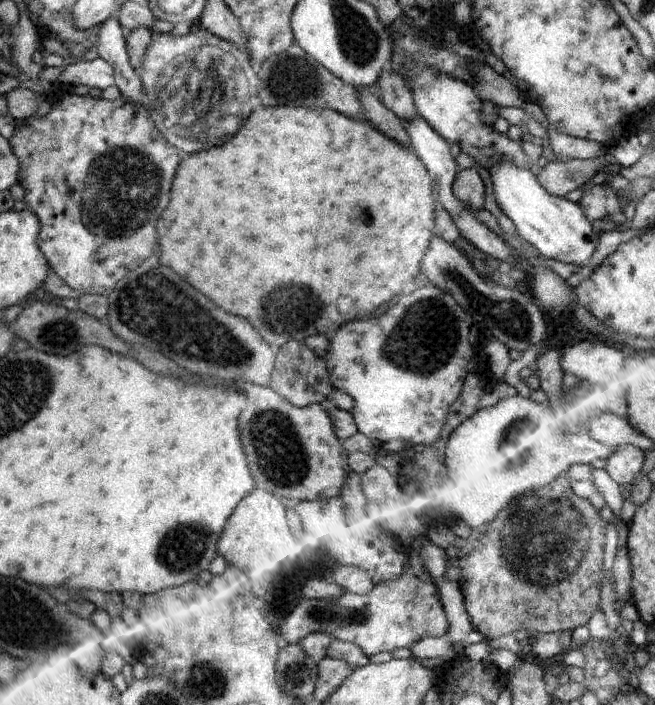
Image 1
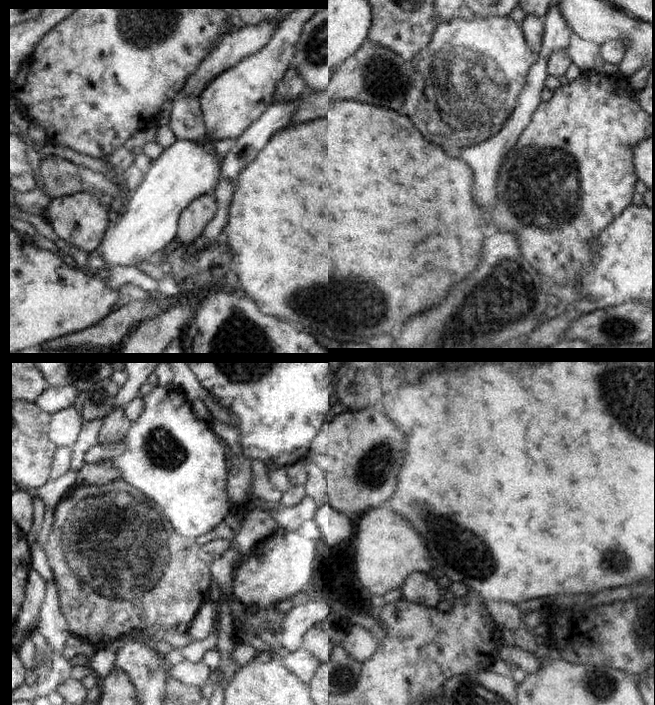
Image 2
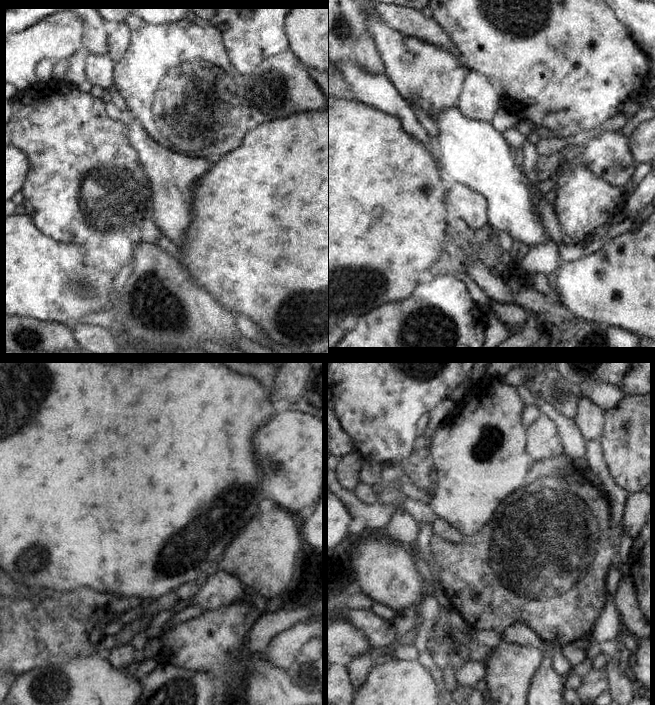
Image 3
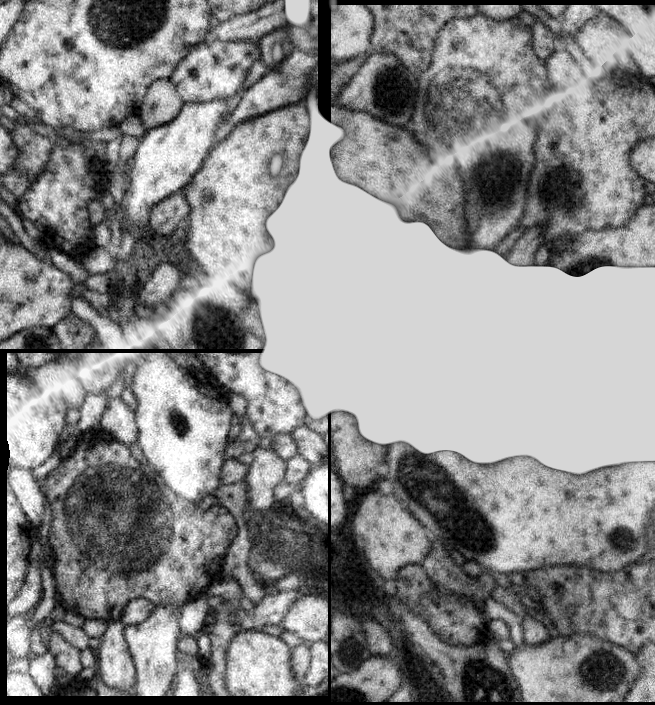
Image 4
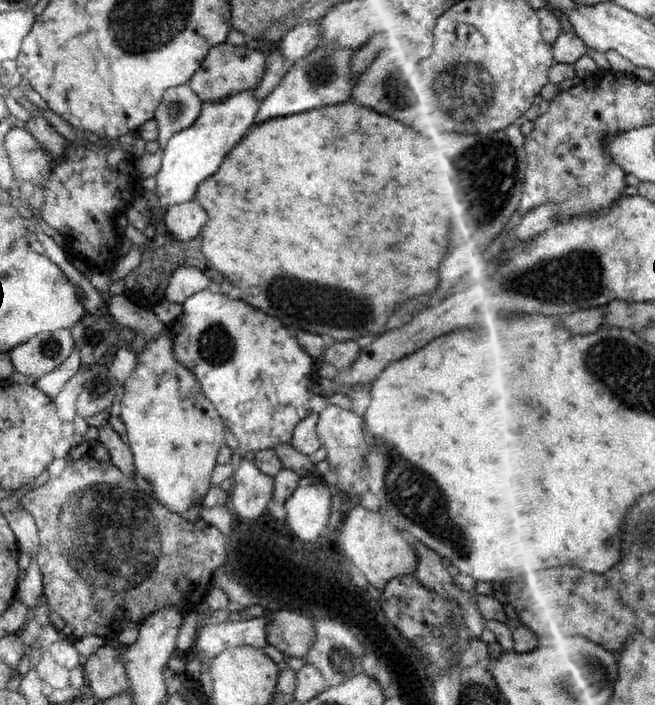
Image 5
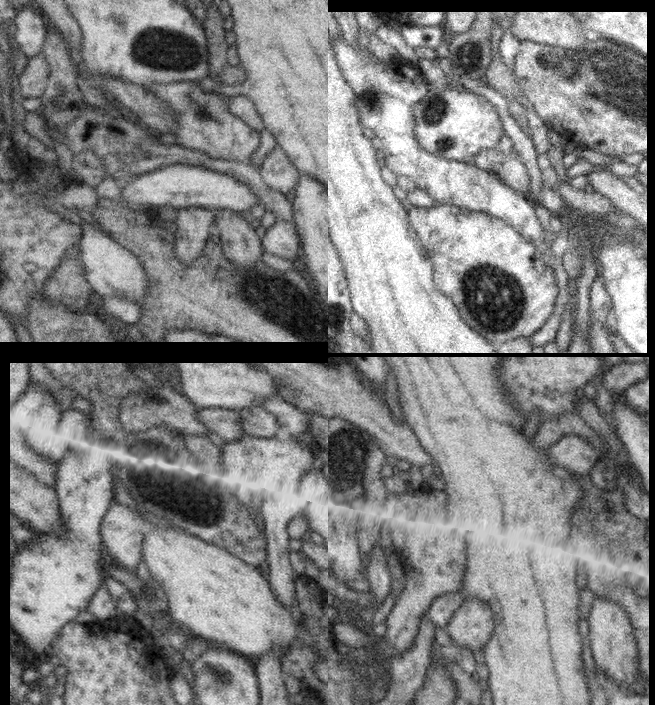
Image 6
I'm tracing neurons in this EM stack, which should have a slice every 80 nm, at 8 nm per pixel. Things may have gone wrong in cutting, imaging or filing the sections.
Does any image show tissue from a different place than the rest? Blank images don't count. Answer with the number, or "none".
6

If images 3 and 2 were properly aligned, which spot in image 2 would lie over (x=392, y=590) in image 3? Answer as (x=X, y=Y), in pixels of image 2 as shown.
(x=267, y=590)

